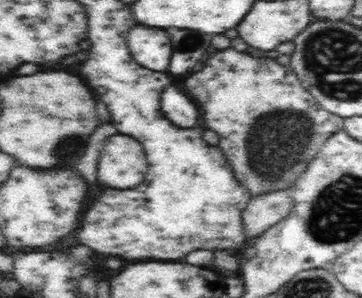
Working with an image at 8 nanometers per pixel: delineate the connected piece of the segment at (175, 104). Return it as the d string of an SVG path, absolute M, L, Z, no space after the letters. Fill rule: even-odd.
M168 87L161 95L161 109L164 116L174 125L190 129L190 127L198 125L198 115L200 113L198 113L196 105L186 99L185 94L182 89Z

